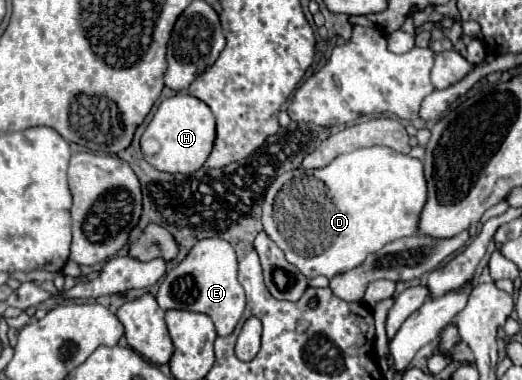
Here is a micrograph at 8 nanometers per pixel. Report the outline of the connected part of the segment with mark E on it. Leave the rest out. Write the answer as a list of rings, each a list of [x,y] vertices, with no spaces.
[[[202,239],[190,249],[184,261],[180,261],[164,277],[156,293],[156,301],[164,311],[186,309],[186,311],[198,311],[210,315],[218,335],[224,337],[234,331],[246,307],[244,289],[238,283],[236,275],[238,275],[238,259],[234,247],[224,239]]]

